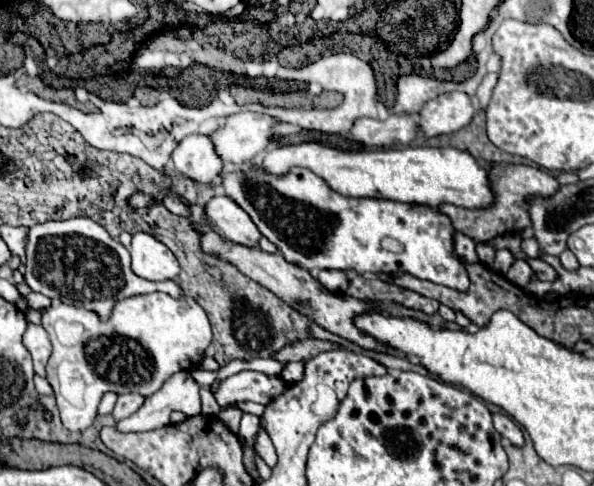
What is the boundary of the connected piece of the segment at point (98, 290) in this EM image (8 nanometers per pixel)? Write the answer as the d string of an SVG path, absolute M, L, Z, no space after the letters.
M74 217L68 221L46 221L44 235L36 237L40 237L38 241L44 241L44 251L40 243L32 243L32 247L28 249L24 283L32 291L42 293L50 299L62 299L62 303L88 309L96 313L102 321L112 315L116 301L126 297L146 295L152 291L168 293L174 299L182 295L182 289L176 281L146 281L132 273L128 249L120 241L112 239L102 225L94 223L88 217Z

